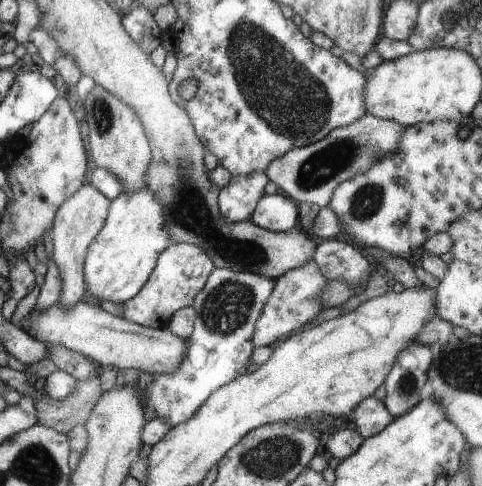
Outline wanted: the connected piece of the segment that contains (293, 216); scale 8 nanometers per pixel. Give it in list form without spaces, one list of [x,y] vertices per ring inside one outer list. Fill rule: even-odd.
[[[277,193],[261,196],[250,216],[253,224],[273,232],[293,230],[297,219],[296,202]]]

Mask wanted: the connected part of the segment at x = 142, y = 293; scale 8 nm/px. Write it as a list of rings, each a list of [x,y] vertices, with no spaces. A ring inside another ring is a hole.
[[[171,243],[157,257],[155,266],[145,284],[131,298],[121,301],[121,317],[144,327],[167,327],[167,321],[176,310],[189,307],[194,296],[203,288],[207,275],[214,269],[206,252],[189,243]]]

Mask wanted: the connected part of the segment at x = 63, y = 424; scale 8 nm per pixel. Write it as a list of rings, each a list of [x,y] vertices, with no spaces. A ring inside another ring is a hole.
[[[95,371],[87,380],[78,381],[73,392],[57,402],[49,400],[42,392],[45,378],[37,378],[33,384],[36,396],[32,399],[37,423],[63,434],[75,425],[83,425],[95,401],[103,394],[99,388],[99,375],[100,371]]]

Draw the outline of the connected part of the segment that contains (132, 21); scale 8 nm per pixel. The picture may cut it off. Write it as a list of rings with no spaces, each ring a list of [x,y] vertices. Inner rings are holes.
[[[139,5],[120,17],[120,22],[138,47],[148,55],[159,43],[162,31],[154,20],[153,12]]]

